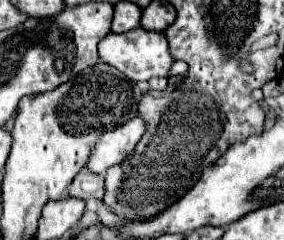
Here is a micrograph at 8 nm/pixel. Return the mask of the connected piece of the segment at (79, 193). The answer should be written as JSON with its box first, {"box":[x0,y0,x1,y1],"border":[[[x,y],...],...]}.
{"box":[67,170,103,200],"border":[[[81,170],[75,180],[69,184],[67,188],[69,196],[77,196],[81,200],[89,200],[89,198],[103,198],[103,176],[101,174],[93,174],[89,170]]]}

